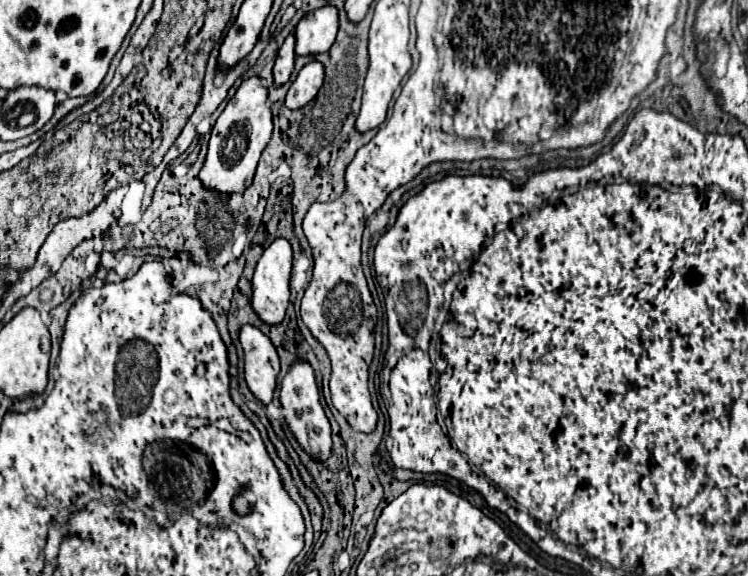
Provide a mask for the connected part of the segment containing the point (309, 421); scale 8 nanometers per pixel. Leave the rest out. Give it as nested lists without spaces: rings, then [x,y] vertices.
[[[295,359],[291,363],[291,369],[281,383],[279,399],[281,399],[283,411],[285,411],[285,419],[293,431],[293,435],[297,437],[297,441],[303,445],[303,449],[315,459],[327,459],[331,453],[331,427],[329,427],[329,419],[319,401],[315,371],[305,359]]]

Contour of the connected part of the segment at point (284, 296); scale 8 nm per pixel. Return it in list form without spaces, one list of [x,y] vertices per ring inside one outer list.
[[[277,237],[261,255],[255,273],[253,273],[253,309],[267,325],[277,325],[285,317],[285,309],[289,305],[289,277],[291,277],[293,249],[287,239]]]

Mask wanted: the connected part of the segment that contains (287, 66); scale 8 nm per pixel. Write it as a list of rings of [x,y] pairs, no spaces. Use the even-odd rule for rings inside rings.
[[[289,33],[279,49],[275,67],[273,67],[273,77],[277,87],[281,87],[283,83],[289,81],[291,73],[293,73],[293,65],[295,65],[295,35]]]

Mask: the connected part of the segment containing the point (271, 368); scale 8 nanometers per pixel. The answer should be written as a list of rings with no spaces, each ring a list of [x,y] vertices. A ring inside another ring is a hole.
[[[253,325],[241,327],[239,341],[245,351],[245,381],[253,395],[269,405],[279,373],[279,355],[275,351],[275,345]]]

